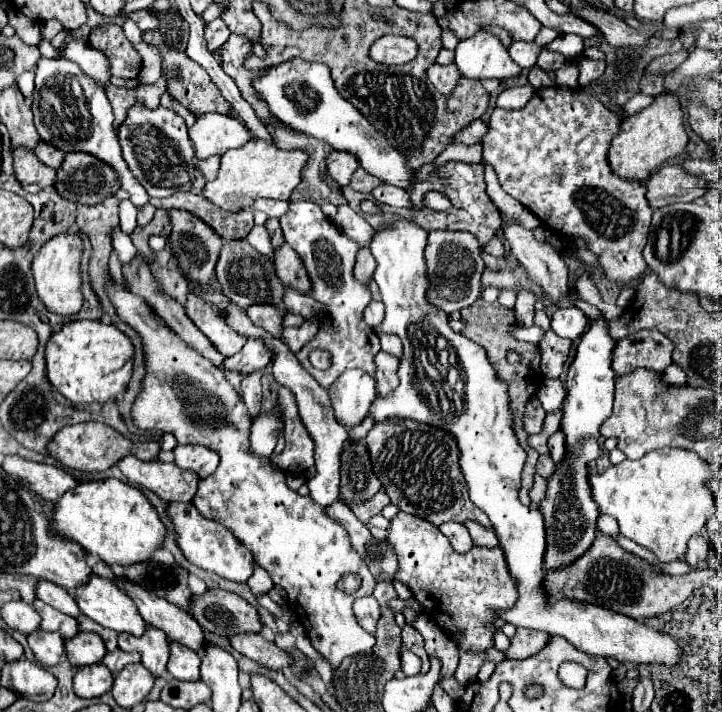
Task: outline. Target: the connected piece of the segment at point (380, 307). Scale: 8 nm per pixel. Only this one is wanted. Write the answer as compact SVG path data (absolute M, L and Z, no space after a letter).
M372 300L372 304L370 304L370 306L366 308L366 312L364 312L364 320L366 320L372 328L376 328L376 326L384 320L384 304Z

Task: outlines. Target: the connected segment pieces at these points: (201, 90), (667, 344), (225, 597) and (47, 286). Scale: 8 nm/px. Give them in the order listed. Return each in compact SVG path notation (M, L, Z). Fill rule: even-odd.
M144 32L144 40L148 44L154 44L154 46L160 48L160 52L164 56L164 66L162 66L164 70L168 70L168 72L180 72L180 80L170 80L170 84L168 84L168 94L172 98L176 98L180 104L184 104L196 116L204 116L204 114L210 114L210 112L218 112L218 114L226 114L228 112L230 104L226 102L226 98L218 90L218 86L210 80L210 76L206 74L206 70L202 66L198 66L196 62L192 62L186 54L170 50L166 46L164 38L160 36L160 32Z
M638 330L620 340L612 354L612 370L618 376L632 374L636 368L664 372L672 364L674 344L658 330Z
M206 590L204 594L194 594L188 614L196 618L204 630L220 636L260 632L262 628L256 610L246 600L226 590Z
M58 234L50 238L32 260L32 274L36 280L38 298L54 314L76 314L82 304L80 296L80 258L82 240L76 234Z

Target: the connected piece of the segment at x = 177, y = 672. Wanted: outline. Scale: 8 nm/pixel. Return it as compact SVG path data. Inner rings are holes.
M170 642L170 662L168 672L172 678L182 682L200 680L200 656L190 648Z

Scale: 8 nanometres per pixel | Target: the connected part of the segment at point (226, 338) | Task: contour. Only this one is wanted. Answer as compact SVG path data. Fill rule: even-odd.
M194 292L188 294L186 314L204 332L204 336L212 342L212 346L220 354L232 356L240 352L240 348L244 346L246 342L244 336L236 336L236 332L232 332L228 324L224 324L224 318L216 312L216 308L212 308L210 304L204 304L204 300L200 300Z

